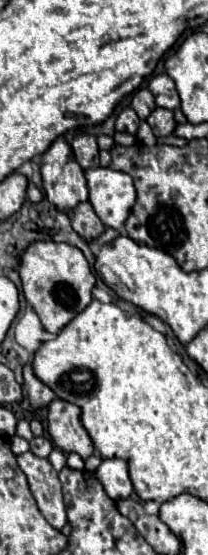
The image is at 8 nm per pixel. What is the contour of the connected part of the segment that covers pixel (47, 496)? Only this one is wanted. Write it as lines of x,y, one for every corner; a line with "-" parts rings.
33,453
19,455
17,465
25,473
25,477
29,481
29,489
31,489
43,517
55,529
63,529
63,525
67,523
67,513
65,513
65,503
63,503
57,471
51,467
51,463
47,459
35,457

